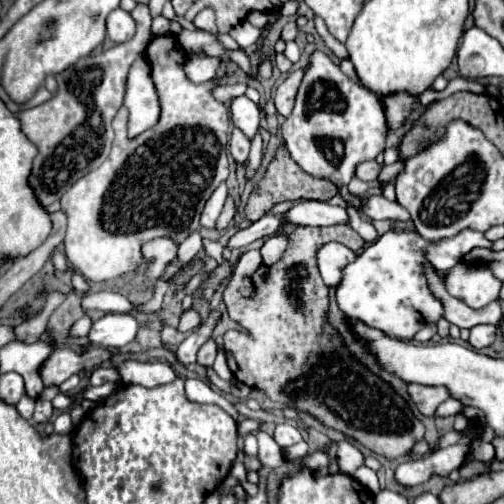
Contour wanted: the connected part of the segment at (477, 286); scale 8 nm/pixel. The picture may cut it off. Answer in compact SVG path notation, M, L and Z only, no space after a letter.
M459 260L457 268L451 268L445 278L453 278L449 288L451 296L459 298L473 310L479 310L499 298L501 280L487 264L467 266L463 260Z

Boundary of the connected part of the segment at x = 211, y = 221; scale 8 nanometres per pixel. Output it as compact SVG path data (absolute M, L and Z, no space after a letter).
M223 182L223 184L217 186L217 190L213 192L213 196L207 200L207 204L205 204L203 212L201 212L201 226L215 228L215 220L221 214L221 208L225 204L225 198L227 198L227 186Z

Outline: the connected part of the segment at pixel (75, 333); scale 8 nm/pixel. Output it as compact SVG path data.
M83 316L81 320L77 320L77 322L71 326L71 336L73 336L73 338L81 338L81 336L85 336L85 334L89 332L89 328L91 328L91 318Z

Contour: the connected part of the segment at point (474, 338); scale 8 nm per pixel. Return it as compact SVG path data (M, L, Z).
M485 324L471 328L471 336L469 336L471 348L481 350L481 348L491 346L495 342L495 332L497 332L495 326L485 326Z

